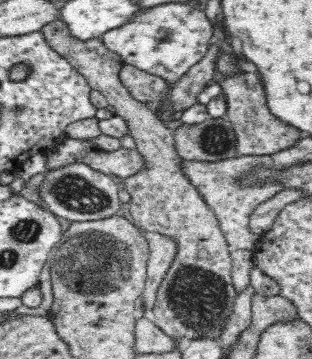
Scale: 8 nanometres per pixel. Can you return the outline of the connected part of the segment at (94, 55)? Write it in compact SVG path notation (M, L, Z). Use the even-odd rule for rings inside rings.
M61 18L50 22L41 29L45 33L45 38L49 41L50 47L65 57L88 81L91 90L102 93L107 99L107 103L115 107L114 115L122 118L128 126L128 133L134 138L137 150L145 161L145 166L133 176L124 180L124 189L130 194L129 211L133 224L140 230L158 232L176 240L177 256L174 258L166 277L157 292L155 307L149 312L151 321L162 331L166 332L170 338L199 339L199 337L220 338L220 331L226 326L226 321L234 310L237 292L232 289L230 273L232 273L232 258L228 252L228 242L222 233L218 220L201 193L190 184L184 172L180 169L181 157L176 152L174 138L170 129L165 125L164 118L152 113L147 104L132 97L129 90L122 84L119 73L125 64L122 58L104 45L100 37L79 40L70 33Z

